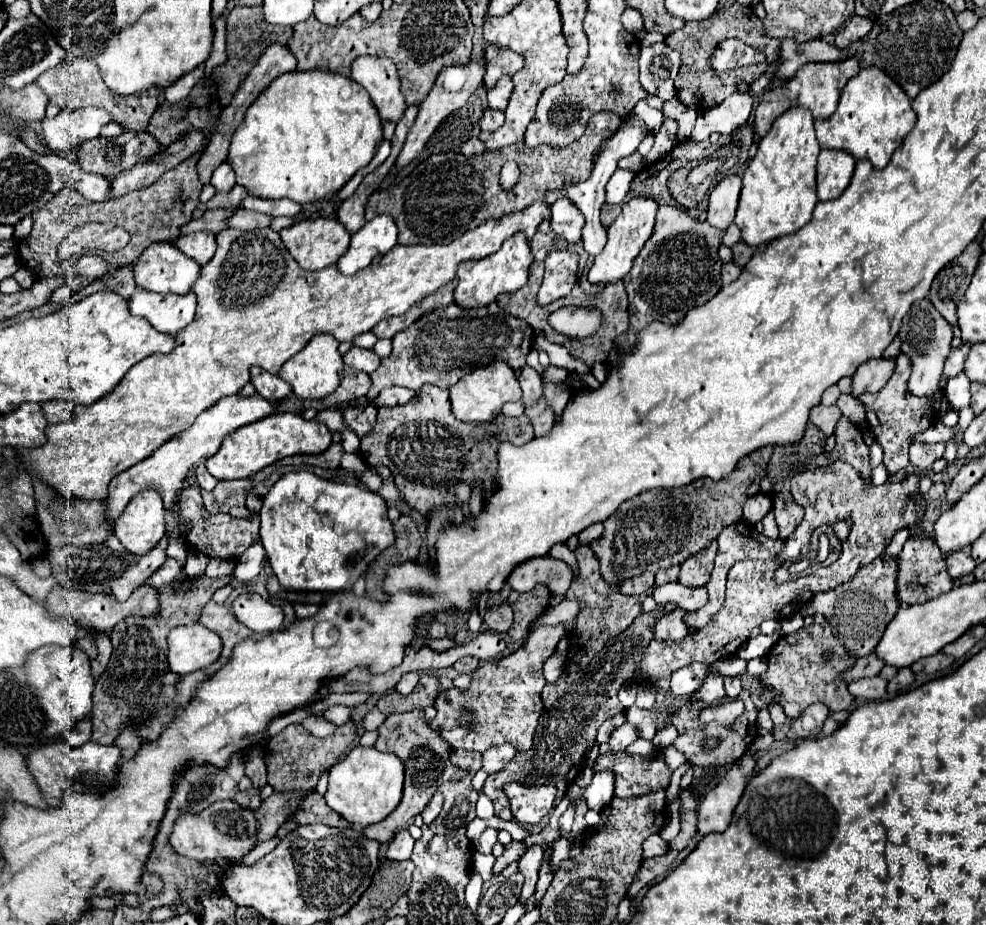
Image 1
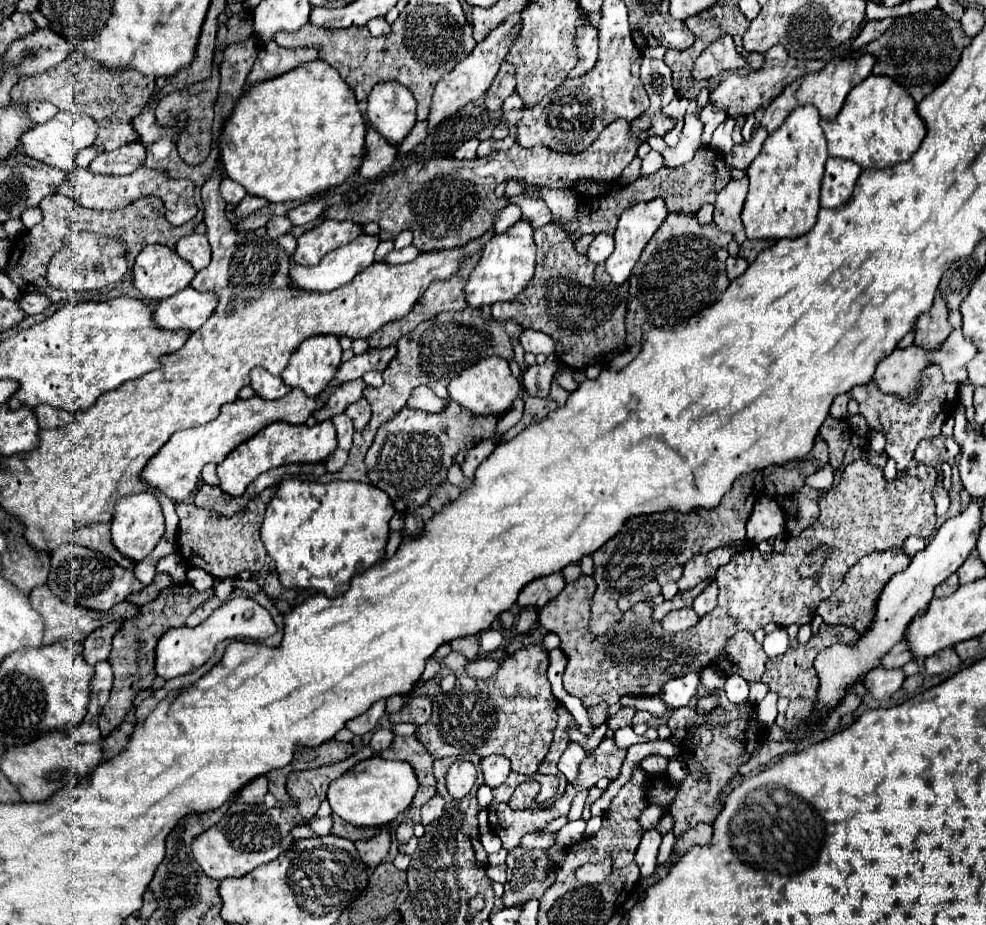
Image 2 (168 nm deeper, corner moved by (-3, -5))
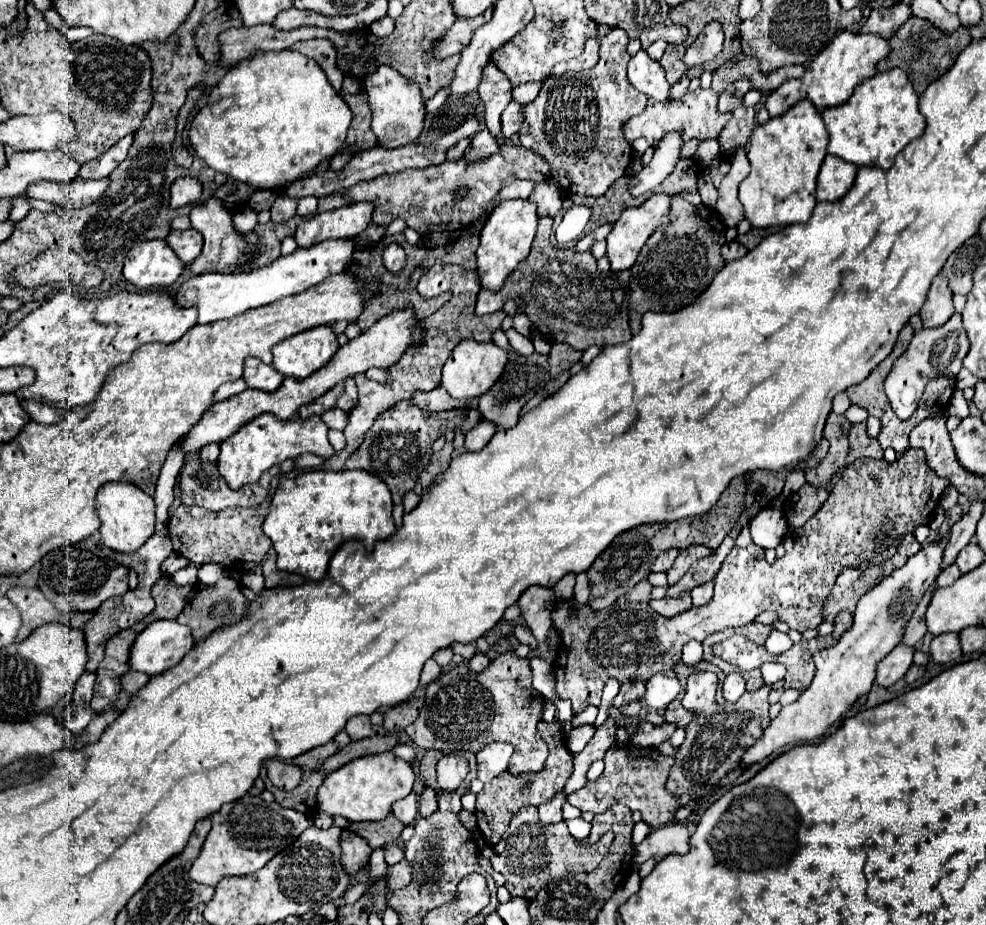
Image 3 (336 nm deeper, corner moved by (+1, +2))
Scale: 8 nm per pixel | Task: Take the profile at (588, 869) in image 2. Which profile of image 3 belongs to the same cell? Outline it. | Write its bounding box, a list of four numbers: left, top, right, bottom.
[491,808,613,900]

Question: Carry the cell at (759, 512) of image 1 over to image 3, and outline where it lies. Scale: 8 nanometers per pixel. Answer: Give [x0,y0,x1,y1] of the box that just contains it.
[749,506,789,548]

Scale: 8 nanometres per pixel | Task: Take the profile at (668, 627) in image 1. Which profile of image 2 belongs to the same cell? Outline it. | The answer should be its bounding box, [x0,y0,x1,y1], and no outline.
[661,607,699,633]

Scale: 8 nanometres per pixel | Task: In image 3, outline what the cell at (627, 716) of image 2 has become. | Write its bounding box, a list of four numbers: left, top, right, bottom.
[613,682,645,710]

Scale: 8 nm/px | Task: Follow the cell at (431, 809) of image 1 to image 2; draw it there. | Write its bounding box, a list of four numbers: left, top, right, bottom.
[421,795,445,825]

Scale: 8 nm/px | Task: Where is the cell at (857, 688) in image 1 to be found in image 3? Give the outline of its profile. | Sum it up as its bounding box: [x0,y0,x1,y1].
[877,646,913,688]

